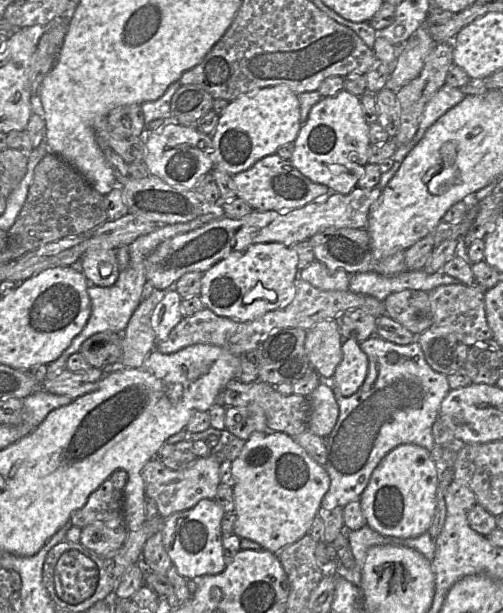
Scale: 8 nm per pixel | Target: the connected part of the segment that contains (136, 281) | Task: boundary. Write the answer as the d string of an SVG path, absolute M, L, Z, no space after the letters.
M221 204L216 210L210 210L186 223L175 223L170 225L160 225L154 231L139 236L135 241L128 245L130 262L126 269L120 271L118 280L109 287L99 287L93 284L88 286L88 294L91 300L91 314L83 330L73 339L65 351L53 362L47 365L46 379L53 379L60 374L66 366L67 359L74 353L80 351L83 342L90 336L99 332L116 332L123 334L127 324L140 304L141 293L146 277L145 260L147 256L163 241L177 235L199 228L213 220L224 216Z

